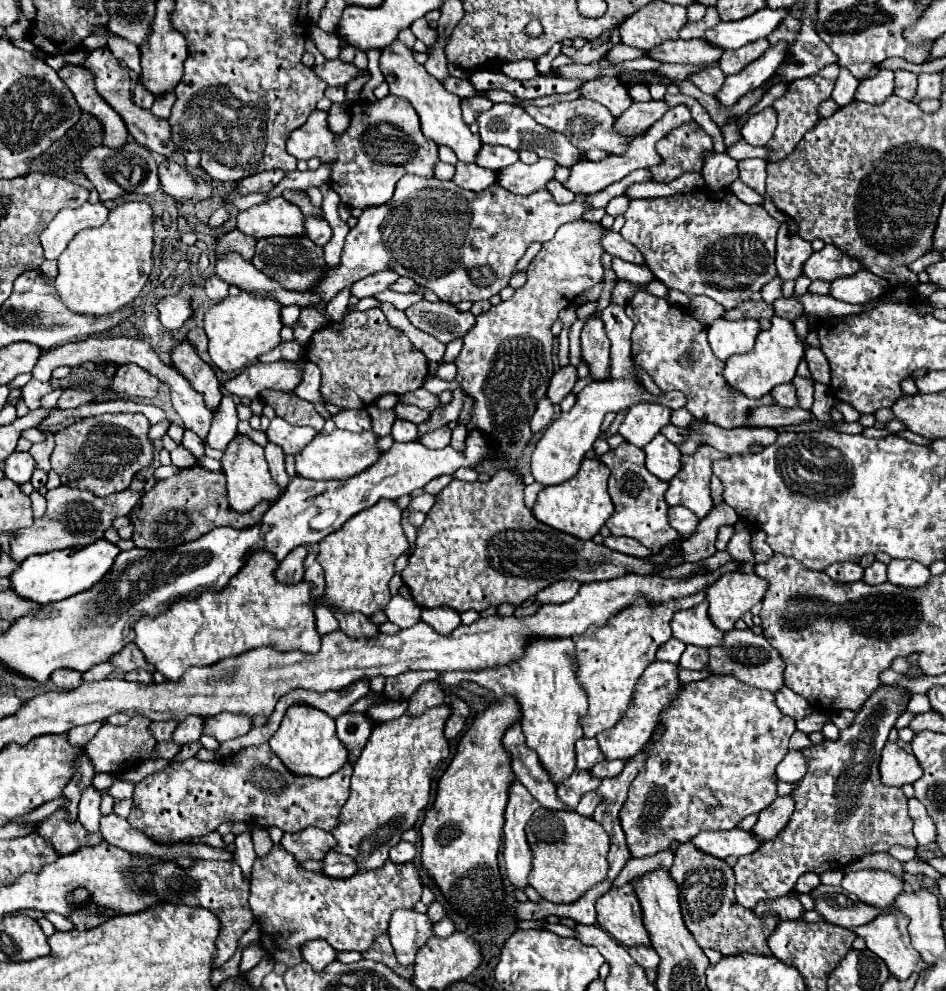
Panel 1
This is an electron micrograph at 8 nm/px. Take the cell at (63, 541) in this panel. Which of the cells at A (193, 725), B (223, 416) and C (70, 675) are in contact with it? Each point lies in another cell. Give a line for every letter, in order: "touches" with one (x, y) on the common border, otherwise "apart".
A: apart
B: apart
C: apart

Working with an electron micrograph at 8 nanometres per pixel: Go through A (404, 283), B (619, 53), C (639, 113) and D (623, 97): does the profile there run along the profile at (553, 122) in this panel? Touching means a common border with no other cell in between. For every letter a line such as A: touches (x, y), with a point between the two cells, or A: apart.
A: apart
B: apart
C: touches (618, 132)
D: touches (601, 104)

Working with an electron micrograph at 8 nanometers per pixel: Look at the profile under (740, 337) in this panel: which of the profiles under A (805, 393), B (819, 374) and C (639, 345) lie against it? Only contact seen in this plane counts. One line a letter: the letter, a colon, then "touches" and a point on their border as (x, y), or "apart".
A: apart
B: apart
C: touches (711, 347)

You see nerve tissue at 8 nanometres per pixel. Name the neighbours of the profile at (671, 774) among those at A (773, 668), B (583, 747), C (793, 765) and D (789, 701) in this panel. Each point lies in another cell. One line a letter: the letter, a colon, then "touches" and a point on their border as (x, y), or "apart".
A: touches (743, 682)
B: apart
C: touches (778, 764)
D: touches (781, 710)

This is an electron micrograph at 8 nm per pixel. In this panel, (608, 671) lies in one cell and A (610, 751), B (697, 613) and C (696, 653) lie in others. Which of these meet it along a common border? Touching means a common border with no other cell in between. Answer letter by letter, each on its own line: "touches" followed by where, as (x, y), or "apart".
A: touches (630, 700)
B: touches (680, 610)
C: apart

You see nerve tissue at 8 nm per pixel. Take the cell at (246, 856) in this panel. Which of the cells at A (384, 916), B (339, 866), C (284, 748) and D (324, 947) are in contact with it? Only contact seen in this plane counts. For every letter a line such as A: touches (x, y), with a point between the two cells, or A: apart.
A: touches (251, 870)
B: apart
C: apart
D: apart

